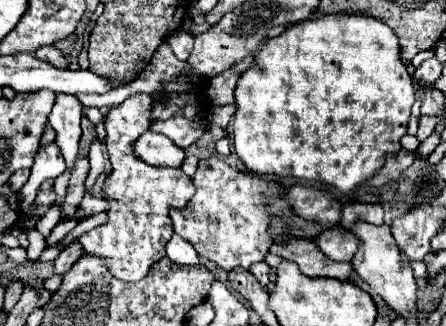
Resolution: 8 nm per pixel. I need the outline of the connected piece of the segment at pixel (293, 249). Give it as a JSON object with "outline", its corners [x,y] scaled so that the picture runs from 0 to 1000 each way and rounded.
{"outline":[[[691,733],[646,739],[637,752],[610,752],[603,773],[668,807],[673,831],[691,850],[749,850],[762,862],[789,862],[794,819],[785,801],[758,807],[735,794],[700,739],[691,745]]]}

